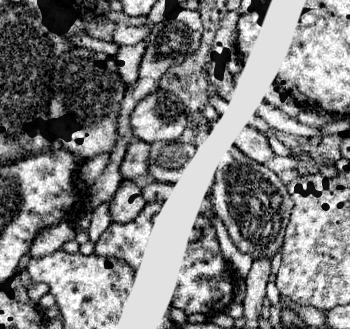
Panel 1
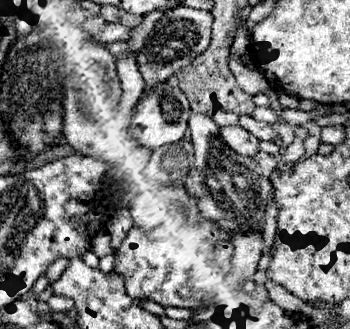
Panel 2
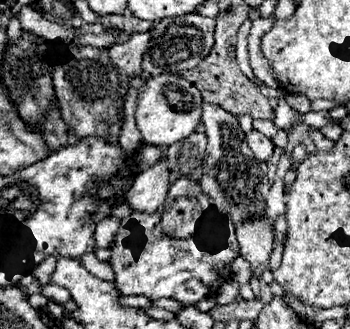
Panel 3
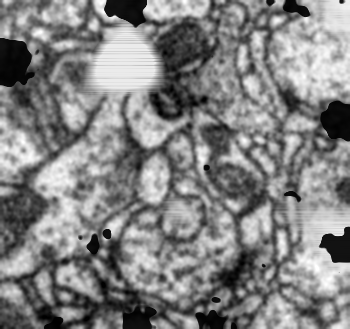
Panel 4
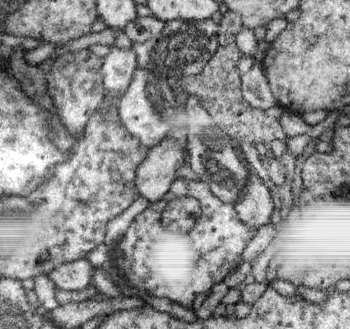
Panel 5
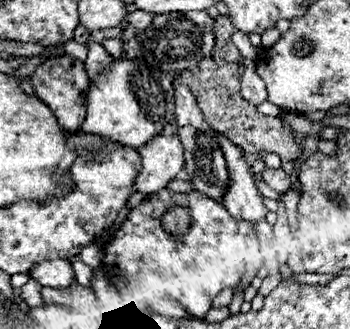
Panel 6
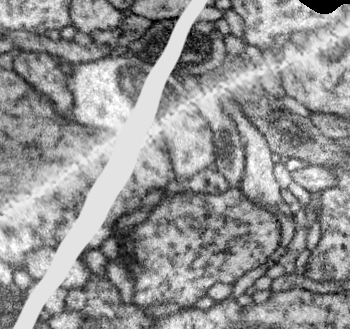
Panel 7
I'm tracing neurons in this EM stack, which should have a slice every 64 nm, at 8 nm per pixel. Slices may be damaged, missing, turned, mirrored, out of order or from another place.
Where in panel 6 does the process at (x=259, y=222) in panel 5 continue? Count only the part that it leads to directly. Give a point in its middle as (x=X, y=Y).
(x=245, y=203)

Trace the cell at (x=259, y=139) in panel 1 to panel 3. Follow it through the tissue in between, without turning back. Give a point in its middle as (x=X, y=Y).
(x=263, y=149)

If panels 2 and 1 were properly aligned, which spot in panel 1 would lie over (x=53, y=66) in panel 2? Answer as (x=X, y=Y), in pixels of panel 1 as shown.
(x=34, y=55)

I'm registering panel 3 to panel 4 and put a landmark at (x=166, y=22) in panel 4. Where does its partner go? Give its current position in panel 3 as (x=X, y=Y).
(x=164, y=19)

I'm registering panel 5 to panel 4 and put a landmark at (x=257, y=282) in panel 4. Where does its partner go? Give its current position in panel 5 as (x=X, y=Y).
(x=253, y=279)

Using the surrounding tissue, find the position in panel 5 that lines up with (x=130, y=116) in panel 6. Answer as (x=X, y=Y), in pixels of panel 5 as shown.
(x=138, y=113)

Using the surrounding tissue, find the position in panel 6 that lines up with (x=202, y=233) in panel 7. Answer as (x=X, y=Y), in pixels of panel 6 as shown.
(x=182, y=238)

